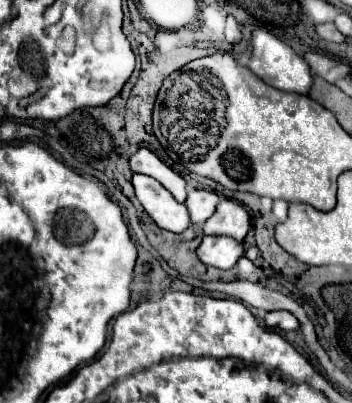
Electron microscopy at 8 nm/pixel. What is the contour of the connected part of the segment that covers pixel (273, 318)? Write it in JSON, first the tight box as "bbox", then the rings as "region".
{"bbox":[264,311,298,331],"region":[[[268,311],[264,321],[272,329],[282,329],[282,331],[298,329],[298,319],[290,311]]]}

